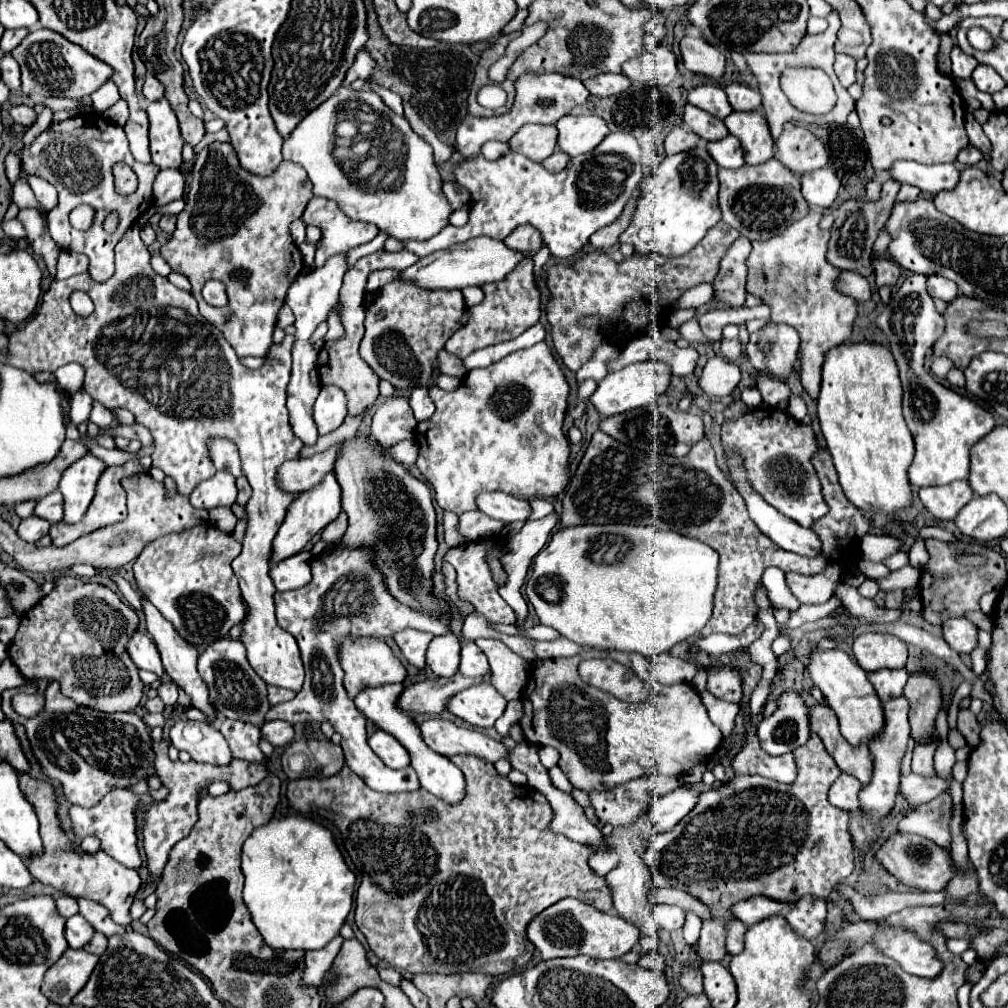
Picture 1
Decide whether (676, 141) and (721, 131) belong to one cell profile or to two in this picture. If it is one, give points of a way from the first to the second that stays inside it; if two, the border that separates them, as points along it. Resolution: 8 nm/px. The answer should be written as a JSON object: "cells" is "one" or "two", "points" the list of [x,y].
{"cells":"two","points":[[684,125],[686,125],[691,131],[693,131],[693,133],[696,133],[700,137],[700,140],[702,142]]}

